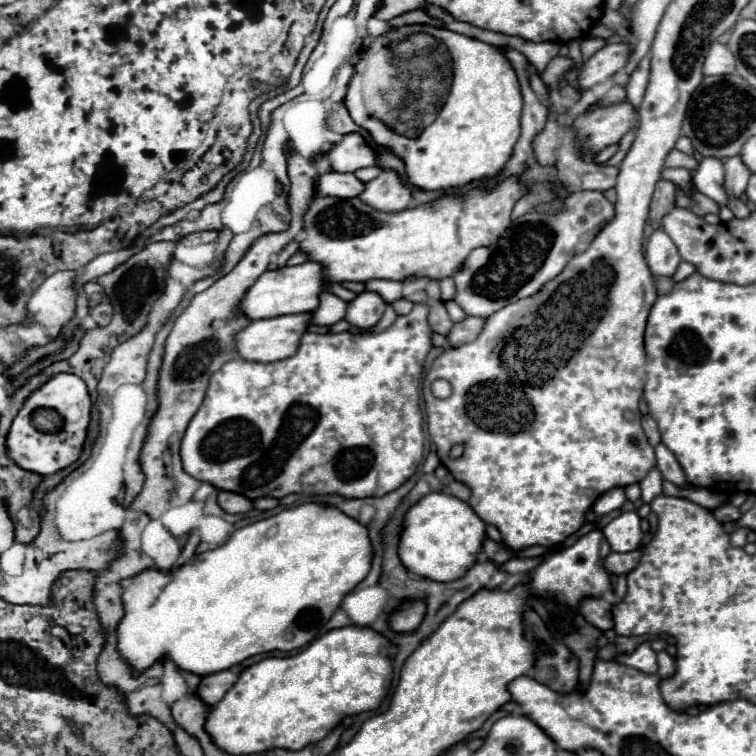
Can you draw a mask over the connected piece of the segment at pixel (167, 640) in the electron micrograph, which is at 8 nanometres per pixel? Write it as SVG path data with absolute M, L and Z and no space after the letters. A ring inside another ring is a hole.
M305 503L293 509L283 509L281 513L251 523L247 527L237 529L227 543L223 543L217 549L205 551L195 555L195 561L185 563L181 567L173 567L169 571L161 571L161 569L145 569L133 577L127 577L121 581L121 603L125 609L125 615L121 617L119 625L117 625L117 653L123 661L129 663L133 677L139 677L141 673L145 673L153 663L157 661L171 661L175 667L195 673L199 677L211 675L211 673L219 673L225 669L231 669L233 665L239 665L243 659L249 659L253 655L259 653L269 653L269 651L293 651L299 649L303 645L307 645L309 641L313 641L317 637L317 627L325 625L331 615L335 613L335 607L341 605L343 597L357 585L363 581L363 577L369 573L371 567L371 543L367 537L367 529L361 523L355 523L351 517L347 517L345 513L341 513L335 507L325 507L325 505L317 505L317 503Z

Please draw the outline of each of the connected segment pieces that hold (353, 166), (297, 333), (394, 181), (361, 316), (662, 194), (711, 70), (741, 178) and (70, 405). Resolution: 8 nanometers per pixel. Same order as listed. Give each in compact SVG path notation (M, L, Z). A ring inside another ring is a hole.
M359 133L345 135L325 157L331 169L337 173L347 173L347 171L353 173L361 167L371 167L377 163L375 151L365 143L365 139Z
M305 313L251 321L235 335L235 351L241 359L255 363L291 357L297 351L297 341L301 341L307 325Z
M385 169L385 171L381 171L379 177L365 183L365 189L359 195L359 199L377 211L397 213L397 211L403 211L409 207L411 191L401 183L401 179L395 171Z
M363 291L357 295L357 299L353 299L349 303L345 319L349 321L349 325L365 331L365 329L371 329L379 323L385 307L387 307L385 301L377 293Z
M667 179L657 181L653 201L651 201L651 211L649 211L649 219L655 229L661 227L661 213L665 213L665 209L669 209L669 205L675 203L675 191L677 189L673 181L667 181Z
M713 41L703 61L703 75L727 75L733 71L733 53L729 53L725 45Z
M739 157L727 159L727 163L725 163L725 183L723 183L727 197L739 199L745 193L749 177L751 177L751 173L749 173L749 169L745 169L745 165L741 165Z
M57 373L31 393L15 415L5 439L7 455L25 471L51 475L79 459L89 421L91 399L85 381L73 373Z

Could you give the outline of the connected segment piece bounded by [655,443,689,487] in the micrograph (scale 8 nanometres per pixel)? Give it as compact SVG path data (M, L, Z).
M659 443L655 447L655 455L657 455L657 469L661 471L663 479L667 479L667 481L671 481L671 483L675 483L679 487L689 487L689 483L687 483L687 479L683 475L683 469L679 467L677 459L673 457L673 453L663 443Z

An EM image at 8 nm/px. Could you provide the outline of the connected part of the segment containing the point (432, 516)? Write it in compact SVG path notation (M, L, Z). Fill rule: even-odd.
M439 491L421 497L405 513L397 555L407 571L433 581L453 581L463 577L475 563L475 555L481 551L483 539L485 523L473 513L473 509L465 501Z

